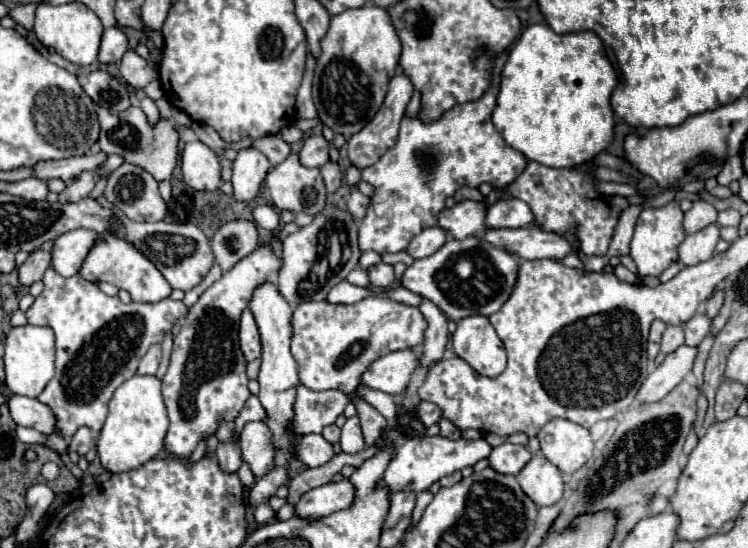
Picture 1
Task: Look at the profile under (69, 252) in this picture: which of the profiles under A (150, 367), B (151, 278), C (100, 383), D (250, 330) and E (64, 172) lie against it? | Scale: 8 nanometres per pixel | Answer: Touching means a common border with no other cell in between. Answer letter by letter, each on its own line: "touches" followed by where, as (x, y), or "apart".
A: apart
B: touches (90, 252)
C: touches (63, 275)
D: apart
E: apart

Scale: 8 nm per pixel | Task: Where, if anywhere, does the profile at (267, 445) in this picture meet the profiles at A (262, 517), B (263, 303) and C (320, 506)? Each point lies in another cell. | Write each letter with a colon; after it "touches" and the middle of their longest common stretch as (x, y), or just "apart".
A: apart
B: touches (275, 450)
C: apart

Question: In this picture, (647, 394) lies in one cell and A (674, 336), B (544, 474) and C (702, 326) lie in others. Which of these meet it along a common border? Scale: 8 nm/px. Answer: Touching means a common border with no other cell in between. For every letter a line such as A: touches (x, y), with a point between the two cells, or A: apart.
A: touches (675, 349)
B: apart
C: touches (690, 345)

